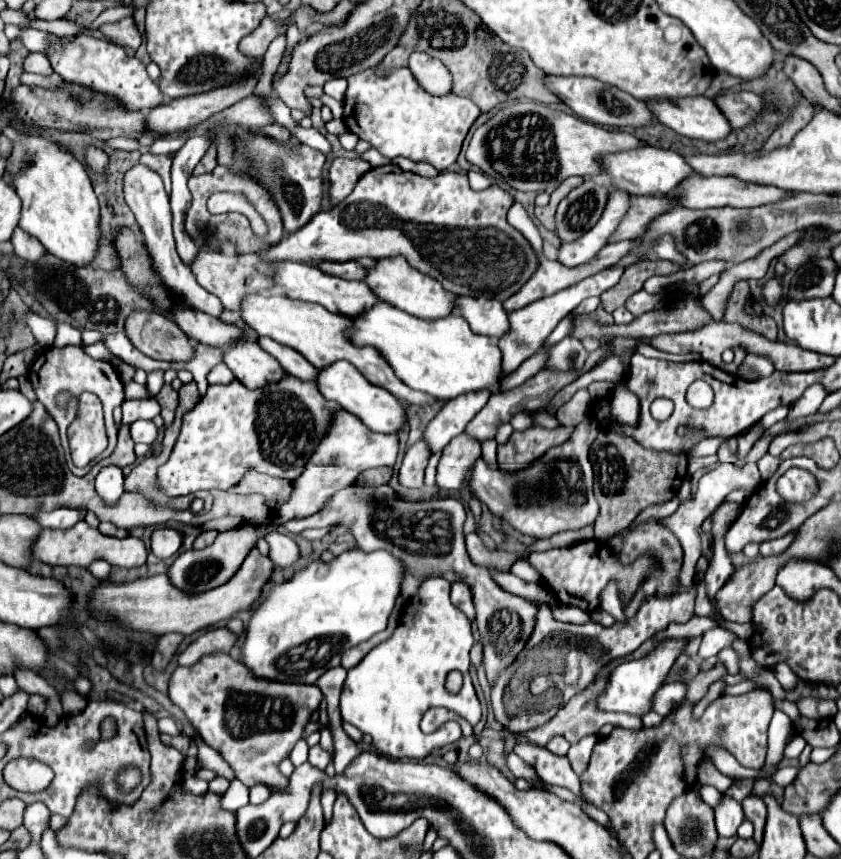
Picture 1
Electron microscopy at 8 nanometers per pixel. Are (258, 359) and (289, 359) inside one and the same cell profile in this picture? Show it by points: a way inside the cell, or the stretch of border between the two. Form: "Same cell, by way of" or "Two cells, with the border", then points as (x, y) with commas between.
Two cells, with the border (257, 342), (273, 359), (277, 360), (277, 363), (280, 363), (281, 369), (284, 369), (287, 374)

